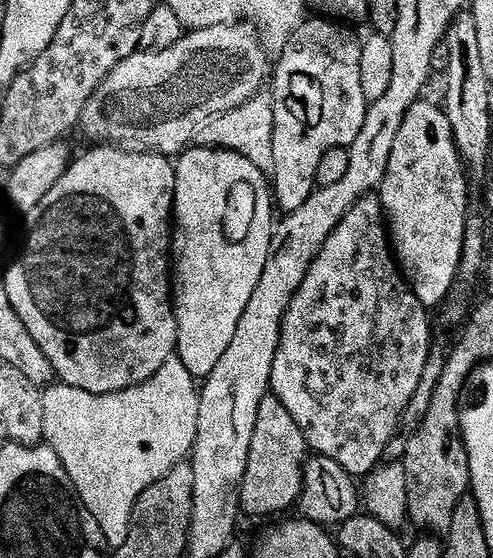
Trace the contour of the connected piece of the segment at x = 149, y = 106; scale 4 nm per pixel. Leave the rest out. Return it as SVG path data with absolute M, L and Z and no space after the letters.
M237 21L212 25L199 31L183 34L176 45L163 51L139 49L120 61L106 80L92 93L84 106L80 132L94 145L121 147L123 151L144 151L151 155L181 156L199 138L200 129L211 119L250 102L267 86L272 75L272 59L262 48L259 32L249 22Z

